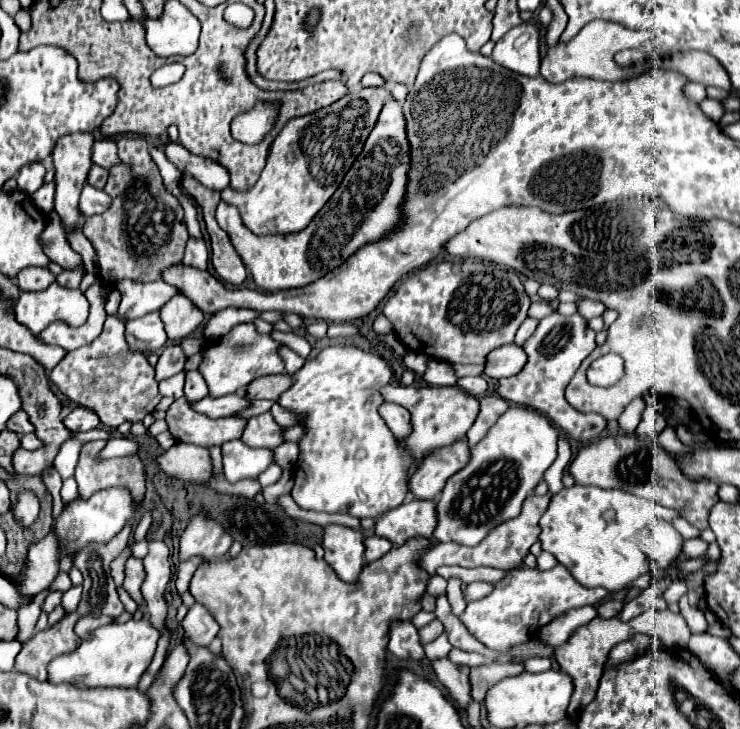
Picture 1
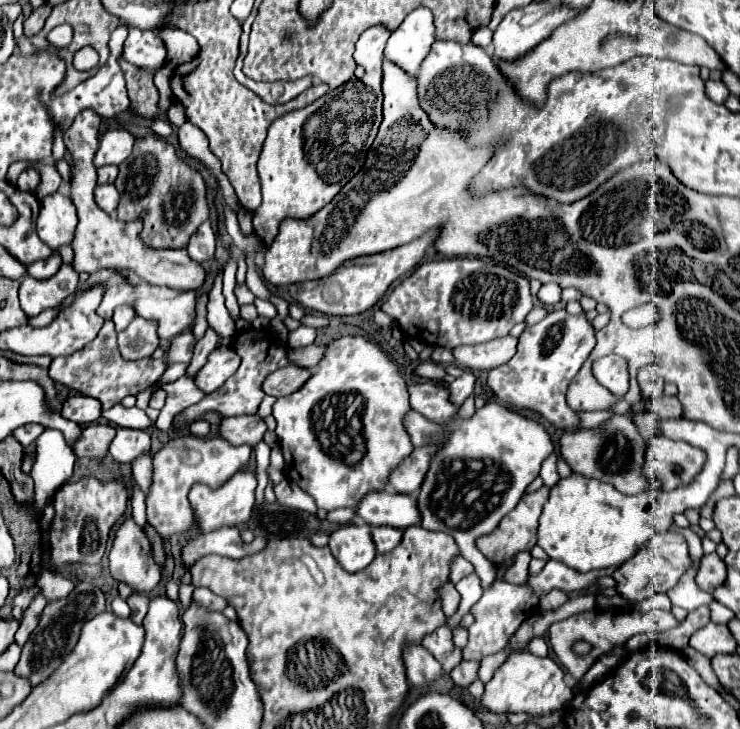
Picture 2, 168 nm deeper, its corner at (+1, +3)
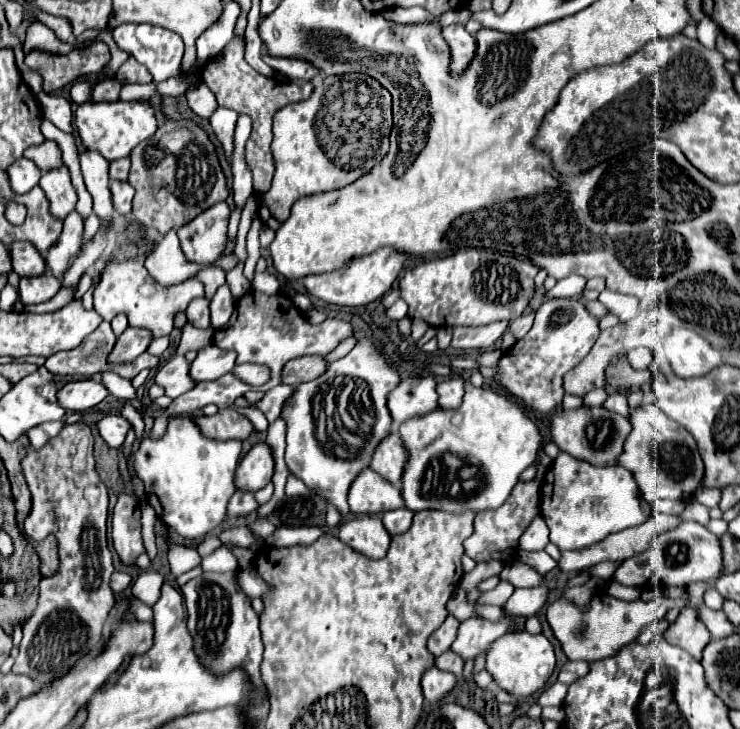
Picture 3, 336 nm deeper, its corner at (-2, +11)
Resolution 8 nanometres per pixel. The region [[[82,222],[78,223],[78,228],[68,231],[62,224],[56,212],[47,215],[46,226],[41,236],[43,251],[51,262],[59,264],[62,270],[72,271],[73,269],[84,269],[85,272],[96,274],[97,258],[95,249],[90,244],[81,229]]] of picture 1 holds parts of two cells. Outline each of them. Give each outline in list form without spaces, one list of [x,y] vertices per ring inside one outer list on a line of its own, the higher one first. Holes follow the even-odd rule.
[[[50,212],[47,215],[46,226],[41,236],[43,251],[51,262],[59,264],[62,270],[84,269],[82,256],[70,248],[67,229],[63,226],[59,215]]]
[[[82,222],[78,223],[78,228],[75,228],[75,230],[67,230],[66,237],[68,237],[70,248],[82,256],[82,260],[85,263],[84,271],[96,274],[97,258],[95,249],[83,234],[81,227]]]

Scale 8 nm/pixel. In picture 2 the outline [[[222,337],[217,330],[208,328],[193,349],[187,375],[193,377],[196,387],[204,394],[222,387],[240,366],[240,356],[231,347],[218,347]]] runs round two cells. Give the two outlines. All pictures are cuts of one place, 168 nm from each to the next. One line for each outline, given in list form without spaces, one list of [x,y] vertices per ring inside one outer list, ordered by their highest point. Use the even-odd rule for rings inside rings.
[[[208,328],[204,337],[197,340],[195,349],[193,349],[193,357],[189,362],[187,375],[195,377],[196,373],[206,365],[207,359],[212,351],[215,351],[223,336],[219,335],[217,330]]]
[[[217,347],[210,353],[206,365],[193,377],[196,387],[204,394],[216,391],[235,373],[240,362],[240,356],[231,347]]]

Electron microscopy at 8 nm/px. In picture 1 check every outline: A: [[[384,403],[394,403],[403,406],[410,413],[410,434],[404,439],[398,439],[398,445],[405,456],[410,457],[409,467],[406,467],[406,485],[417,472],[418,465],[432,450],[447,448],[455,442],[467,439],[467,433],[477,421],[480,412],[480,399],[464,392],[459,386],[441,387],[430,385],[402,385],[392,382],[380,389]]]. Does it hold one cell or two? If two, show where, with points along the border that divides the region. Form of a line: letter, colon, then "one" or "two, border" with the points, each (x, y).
A: one

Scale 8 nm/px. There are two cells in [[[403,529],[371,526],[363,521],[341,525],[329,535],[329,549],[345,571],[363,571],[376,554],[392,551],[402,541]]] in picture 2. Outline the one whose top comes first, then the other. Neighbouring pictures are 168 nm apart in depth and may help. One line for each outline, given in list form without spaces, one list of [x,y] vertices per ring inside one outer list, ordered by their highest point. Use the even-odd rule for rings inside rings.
[[[356,520],[339,526],[329,535],[329,549],[345,571],[363,571],[377,554],[371,525]]]
[[[371,526],[372,538],[376,544],[377,554],[388,553],[402,541],[403,529],[391,526]]]

